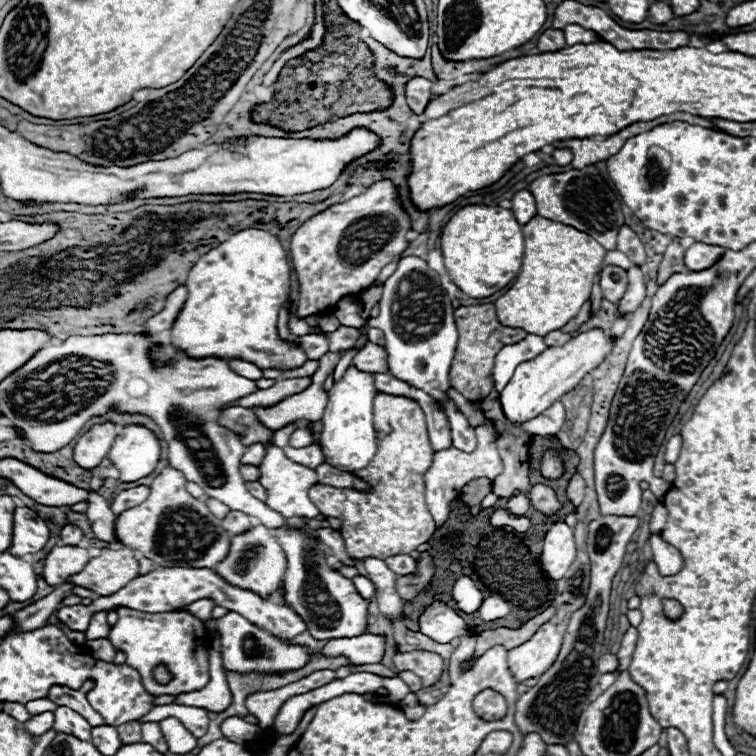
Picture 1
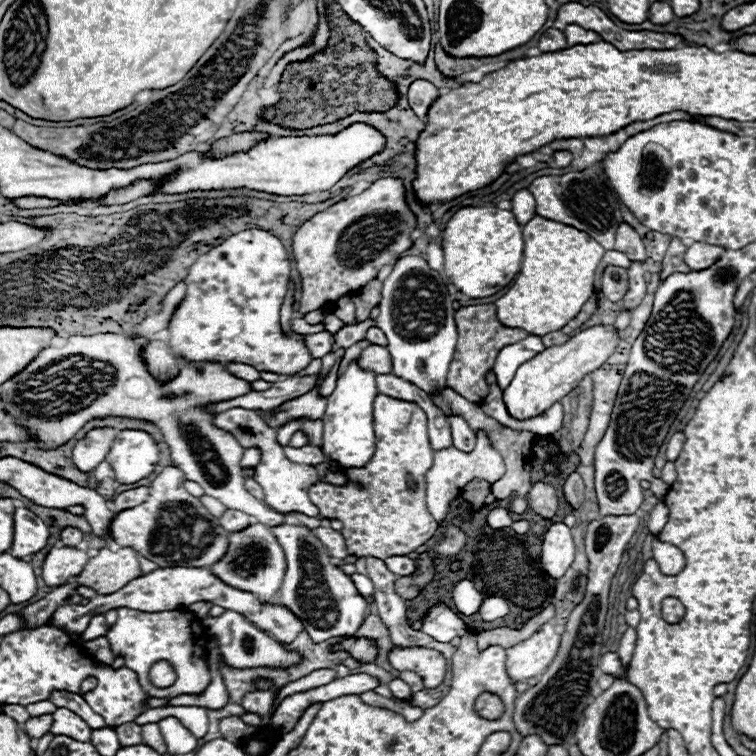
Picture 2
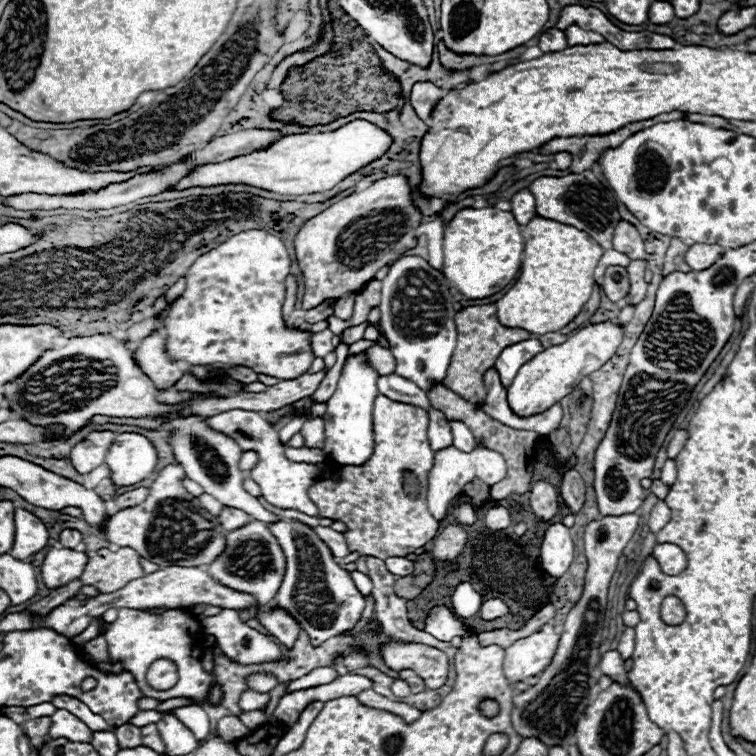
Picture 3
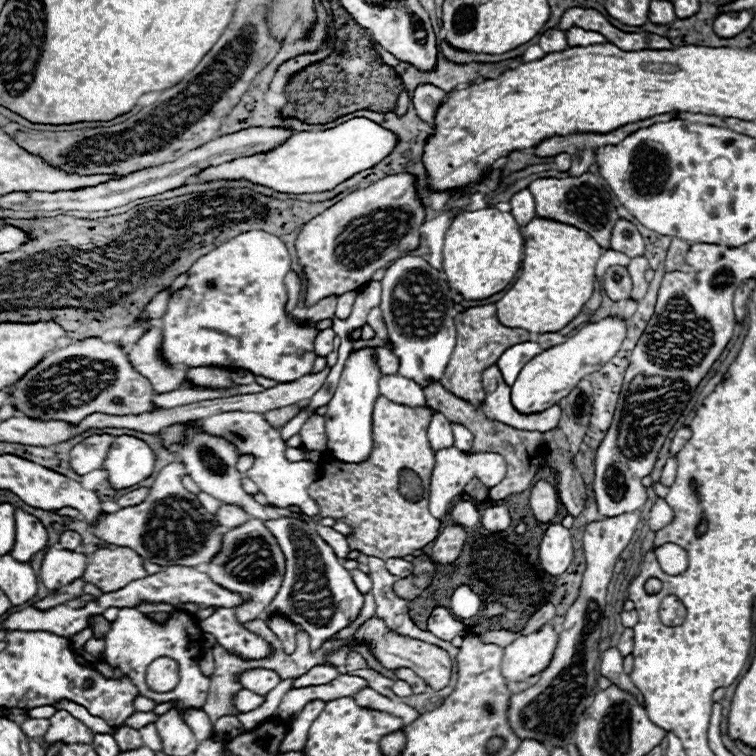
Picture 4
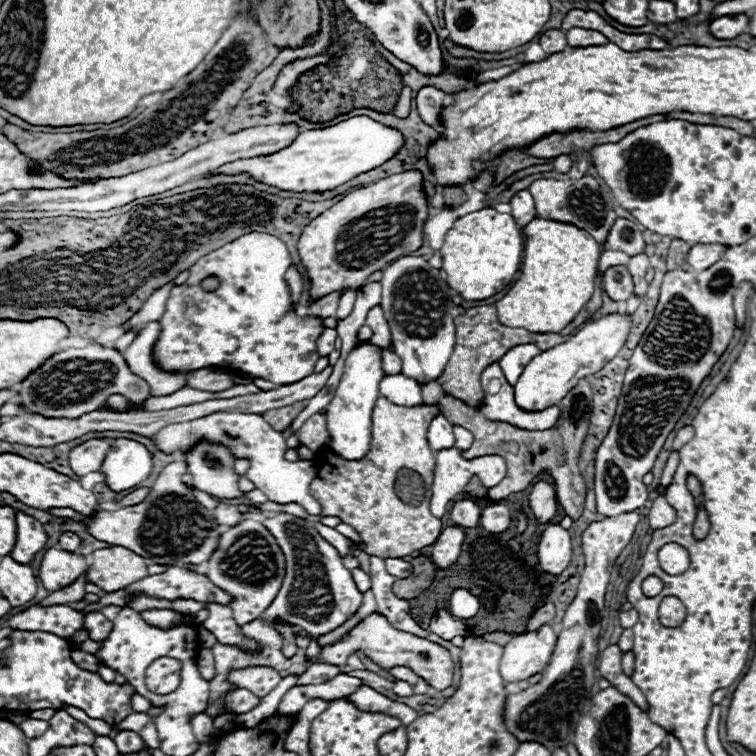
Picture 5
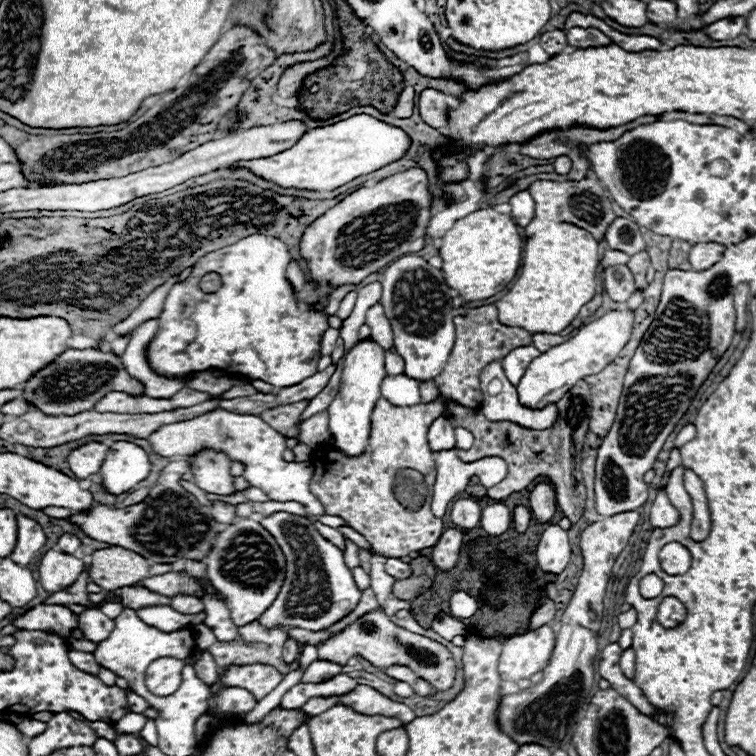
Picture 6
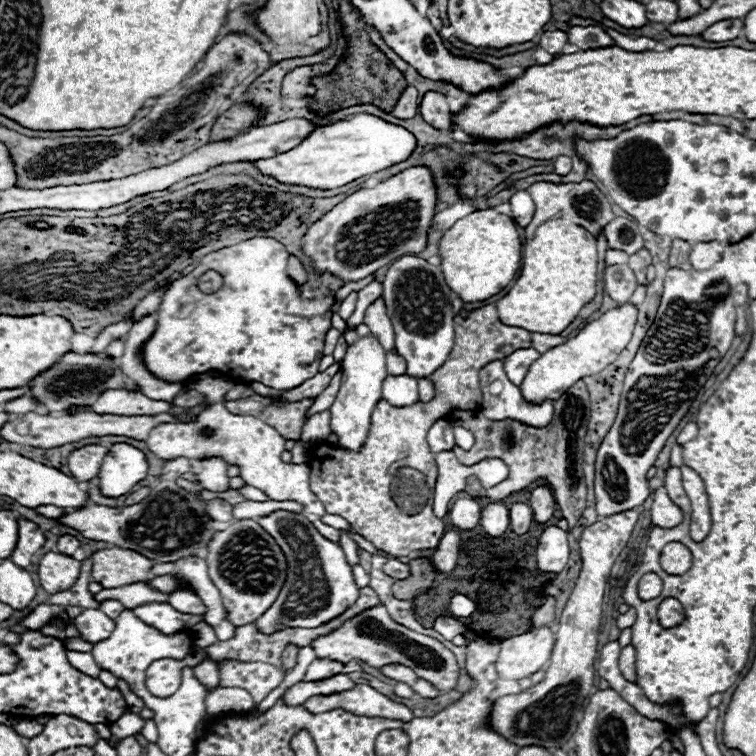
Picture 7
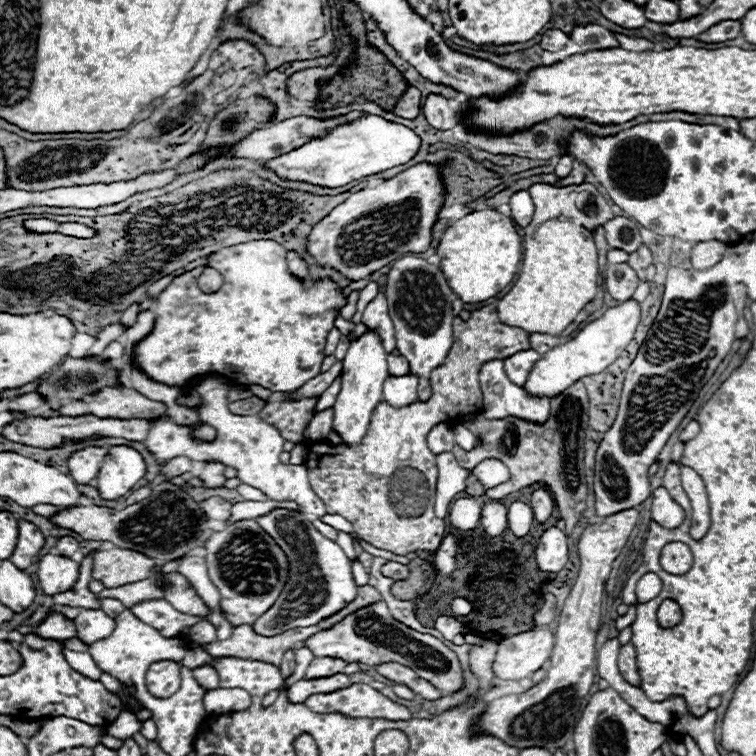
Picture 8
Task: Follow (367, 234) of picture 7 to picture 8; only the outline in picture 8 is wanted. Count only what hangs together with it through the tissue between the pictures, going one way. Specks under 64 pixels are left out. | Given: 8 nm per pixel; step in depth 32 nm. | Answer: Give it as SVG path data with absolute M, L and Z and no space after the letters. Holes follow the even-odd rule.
M416 164L338 204L326 218L314 224L306 238L306 250L320 266L330 266L348 280L362 280L382 266L402 258L402 254L428 250L430 232L442 202L438 168L432 164Z

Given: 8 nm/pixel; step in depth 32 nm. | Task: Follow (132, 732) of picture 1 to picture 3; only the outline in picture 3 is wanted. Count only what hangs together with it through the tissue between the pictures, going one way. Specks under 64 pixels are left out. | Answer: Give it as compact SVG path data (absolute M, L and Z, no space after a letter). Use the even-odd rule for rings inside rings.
M124 724L120 728L114 728L116 732L116 738L120 742L120 748L134 748L134 746L140 746L142 740L140 740L140 728L132 726L132 724Z

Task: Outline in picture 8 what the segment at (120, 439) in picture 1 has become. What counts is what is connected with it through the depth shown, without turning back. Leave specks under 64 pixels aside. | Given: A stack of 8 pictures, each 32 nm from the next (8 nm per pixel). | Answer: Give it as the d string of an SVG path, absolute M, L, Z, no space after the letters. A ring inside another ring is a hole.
M112 446L96 476L100 496L116 500L128 494L145 473L146 462L138 450L130 446Z

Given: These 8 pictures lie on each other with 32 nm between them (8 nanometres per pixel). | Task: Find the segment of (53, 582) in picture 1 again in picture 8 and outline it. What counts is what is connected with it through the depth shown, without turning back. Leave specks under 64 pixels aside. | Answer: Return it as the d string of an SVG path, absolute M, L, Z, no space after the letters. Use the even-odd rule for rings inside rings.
M46 554L38 562L38 582L42 590L52 596L58 592L66 592L74 586L78 580L78 570L80 564L74 562L72 558L58 556L58 554Z

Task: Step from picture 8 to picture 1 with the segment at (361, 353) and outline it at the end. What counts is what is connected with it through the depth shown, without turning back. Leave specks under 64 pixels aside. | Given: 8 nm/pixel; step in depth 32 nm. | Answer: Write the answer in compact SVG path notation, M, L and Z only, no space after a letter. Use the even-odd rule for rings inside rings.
M350 366L342 380L338 380L328 396L328 404L322 416L322 432L320 432L320 450L324 454L324 462L342 470L354 472L366 468L376 454L376 430L372 418L372 402L378 390L374 390L372 374L368 378L358 378L362 372Z

